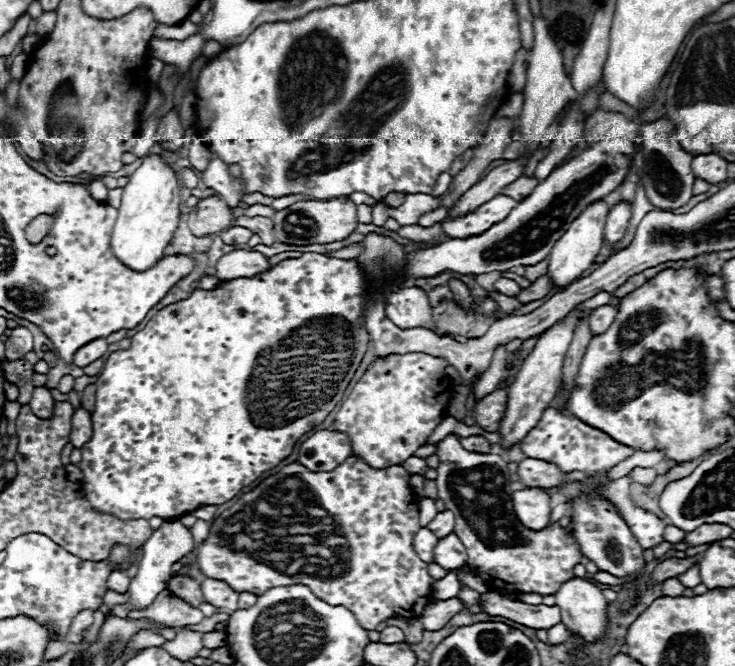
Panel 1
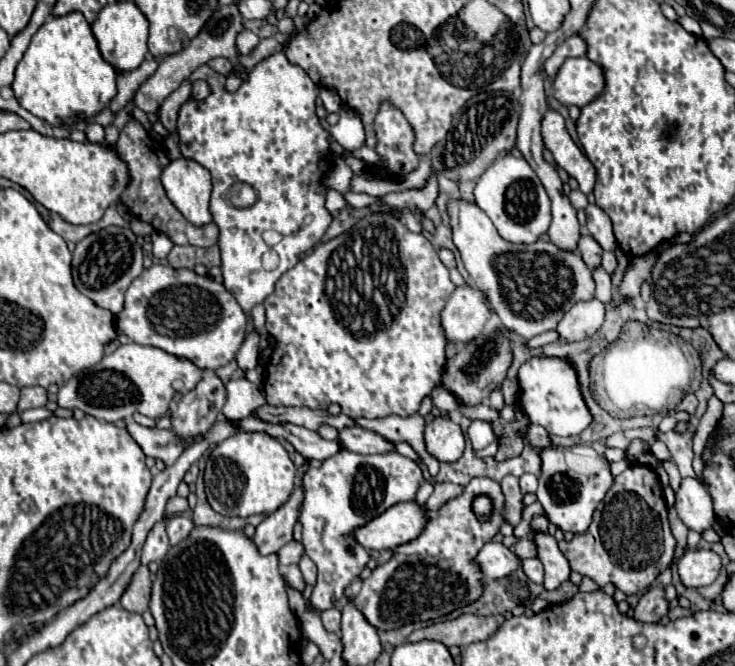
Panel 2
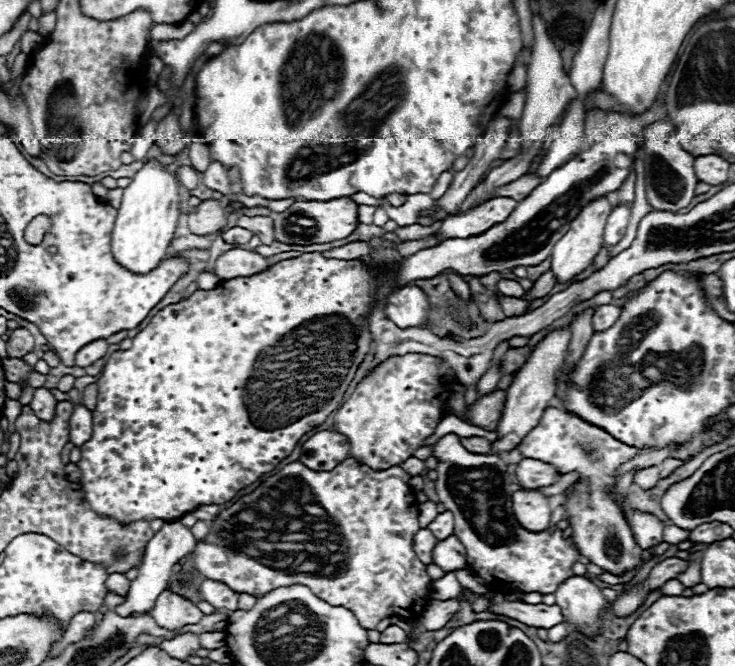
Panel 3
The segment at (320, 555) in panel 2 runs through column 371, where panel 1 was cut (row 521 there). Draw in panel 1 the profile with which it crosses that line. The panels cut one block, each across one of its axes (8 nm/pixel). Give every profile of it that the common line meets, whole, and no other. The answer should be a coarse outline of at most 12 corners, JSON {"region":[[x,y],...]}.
{"region":[[438,442],[438,498],[468,566],[550,596],[582,562],[574,532],[526,528],[500,454]]}

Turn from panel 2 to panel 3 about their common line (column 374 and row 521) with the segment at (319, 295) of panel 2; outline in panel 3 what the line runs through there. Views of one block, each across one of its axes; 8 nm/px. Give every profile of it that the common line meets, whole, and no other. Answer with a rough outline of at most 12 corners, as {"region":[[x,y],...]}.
{"region":[[284,466],[212,520],[204,578],[416,618],[400,466]]}

